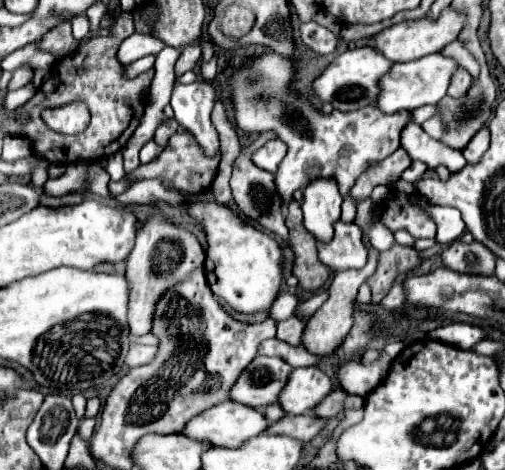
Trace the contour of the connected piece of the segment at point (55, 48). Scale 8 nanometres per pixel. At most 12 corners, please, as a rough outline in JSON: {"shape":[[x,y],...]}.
{"shape":[[70,24],[50,30],[38,48],[54,56],[76,50]]}

